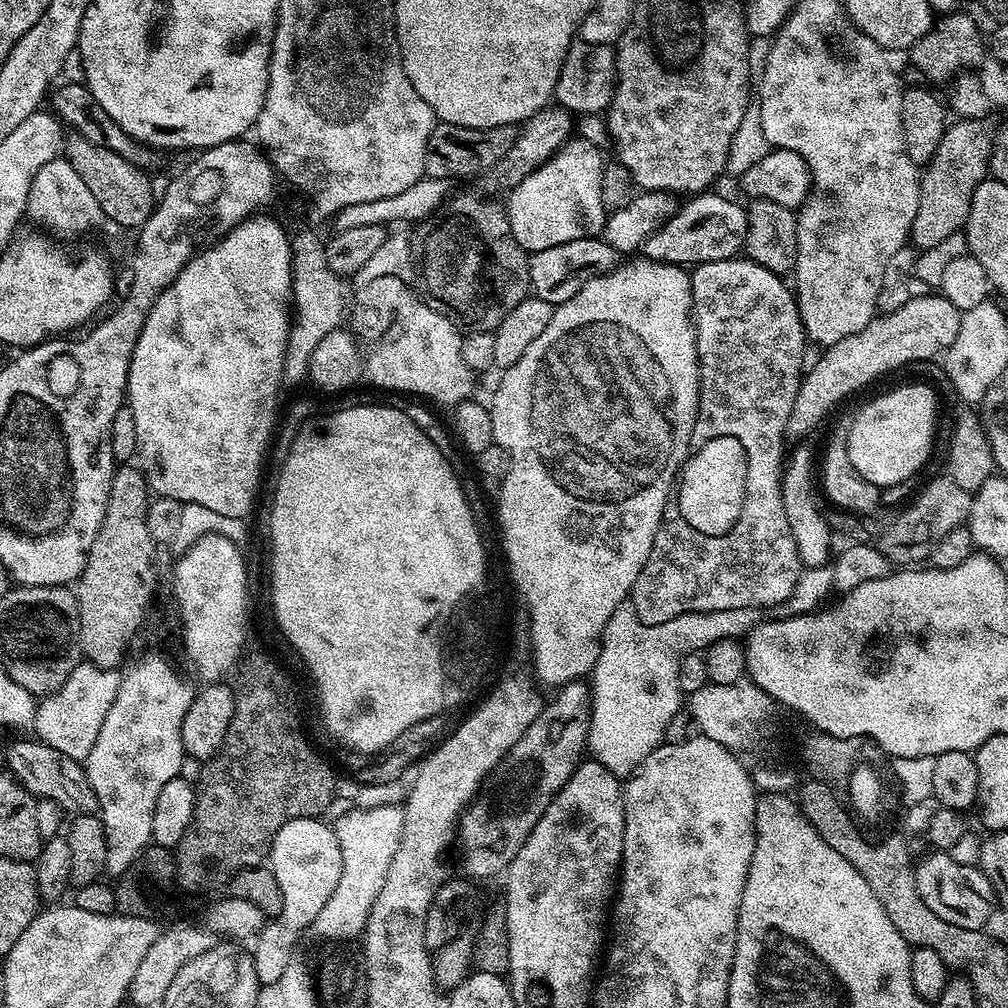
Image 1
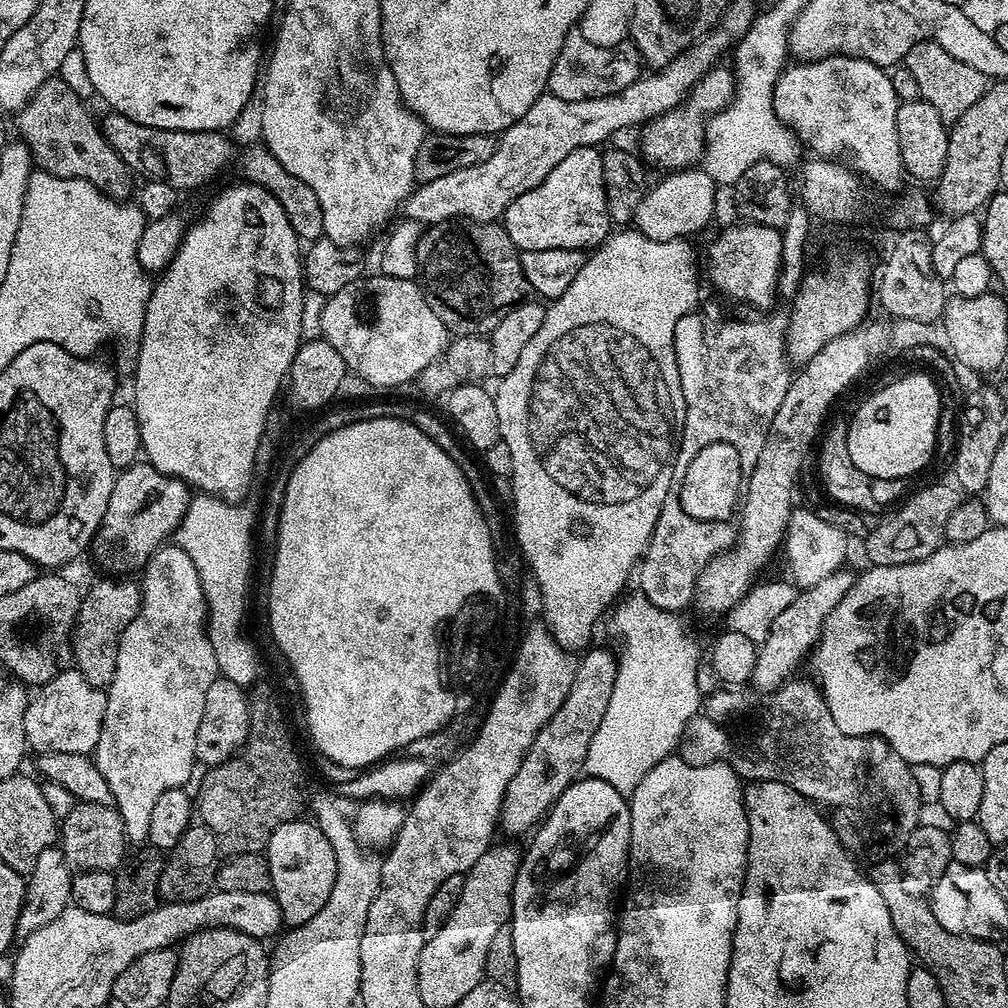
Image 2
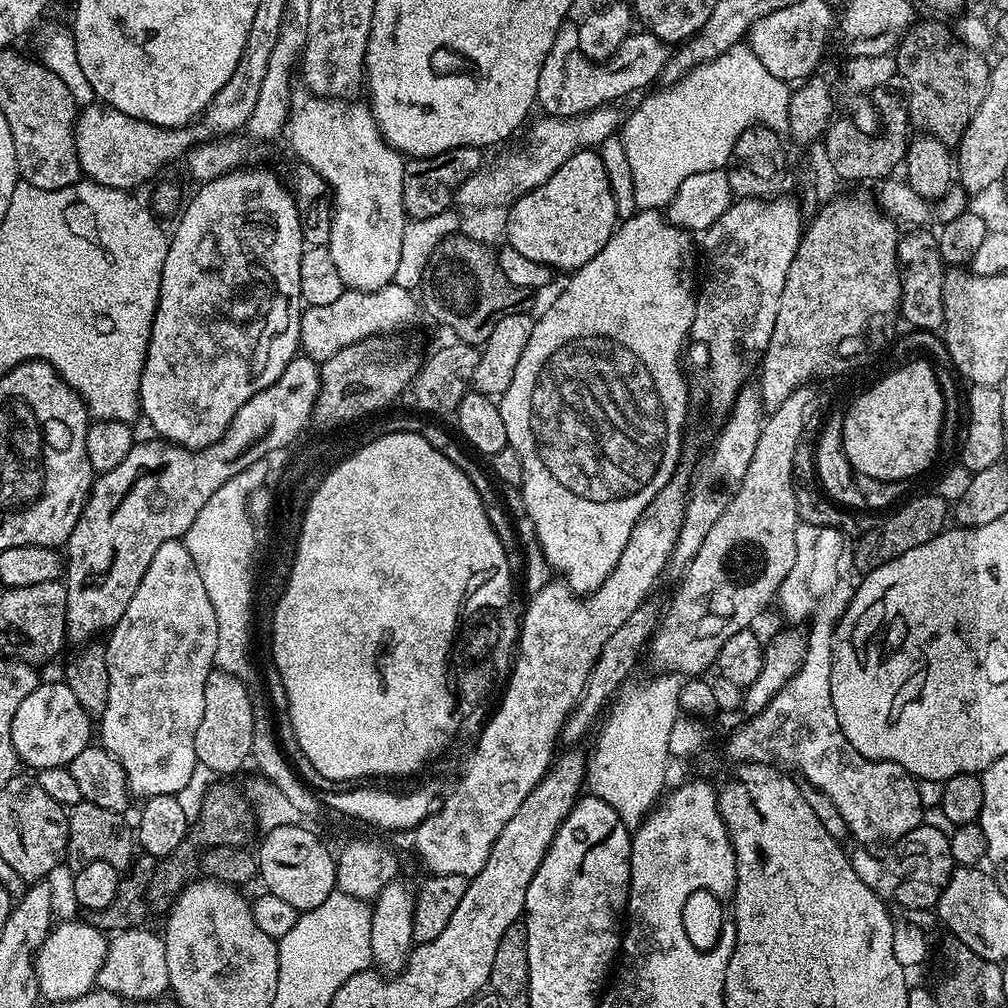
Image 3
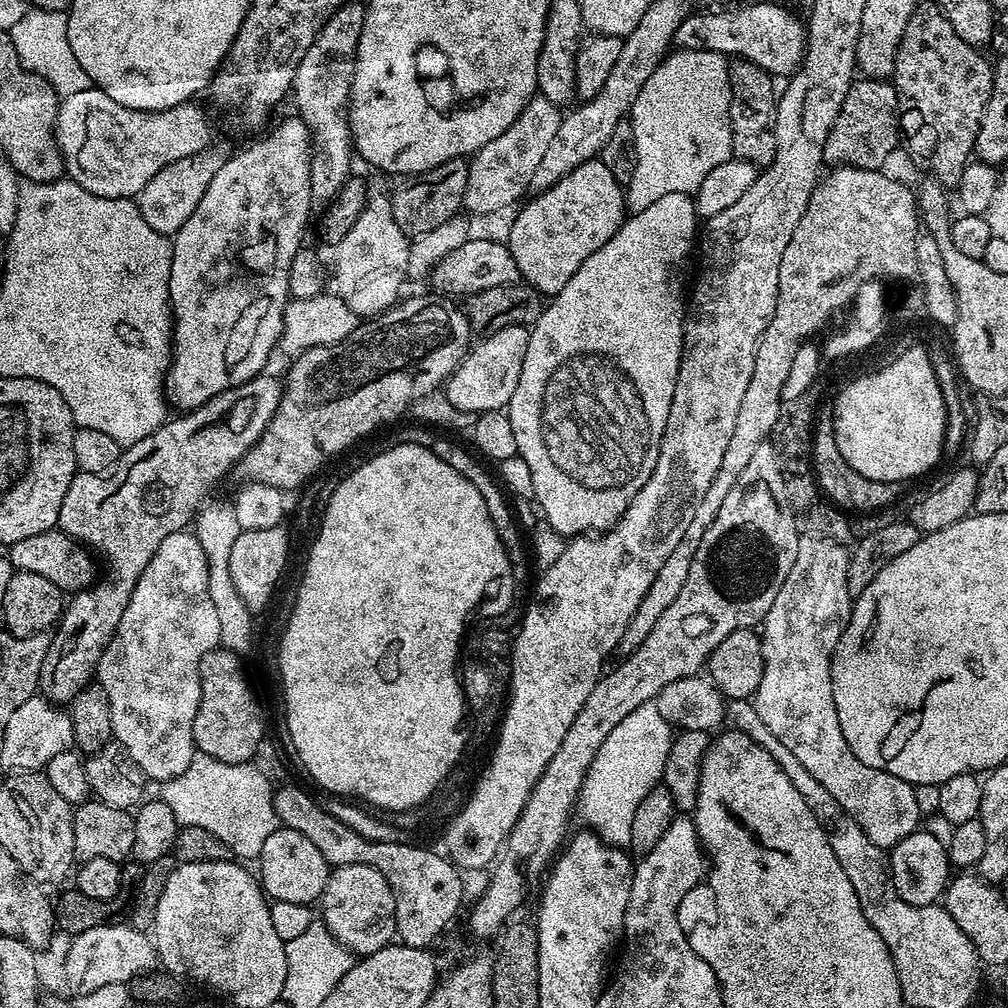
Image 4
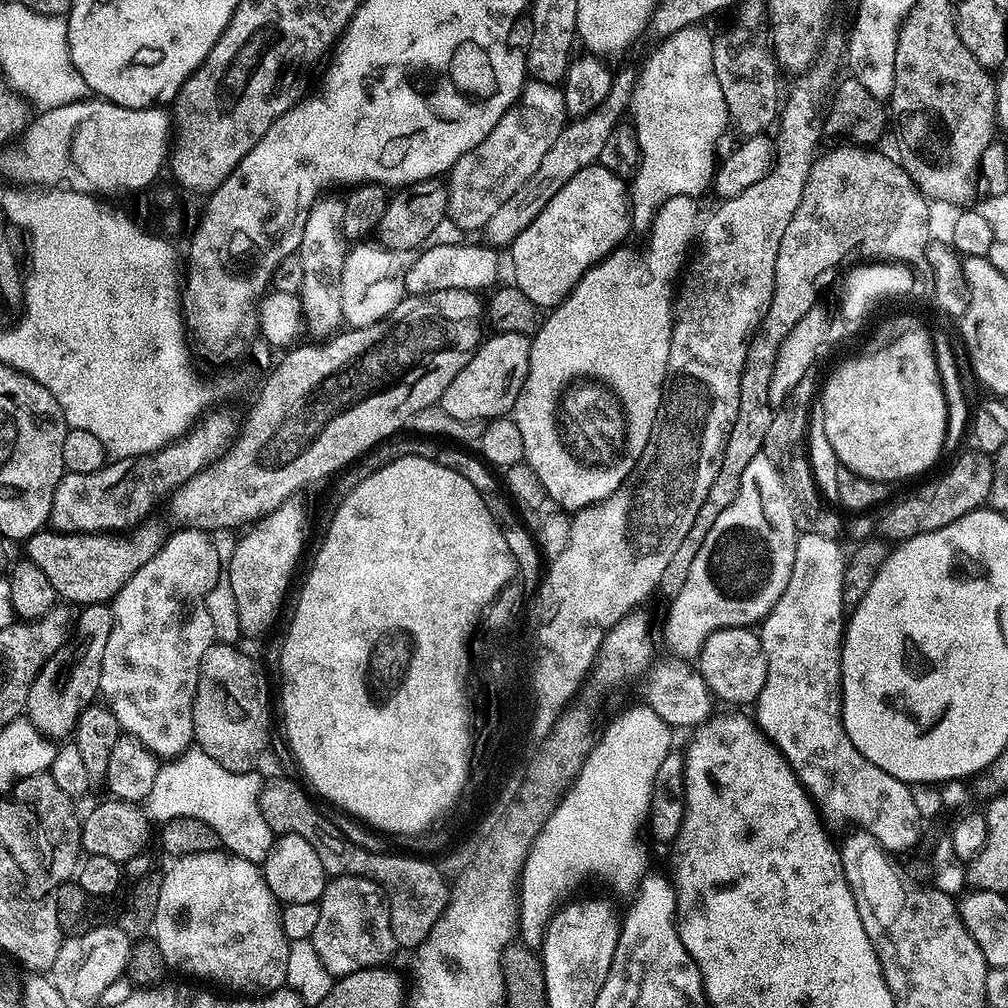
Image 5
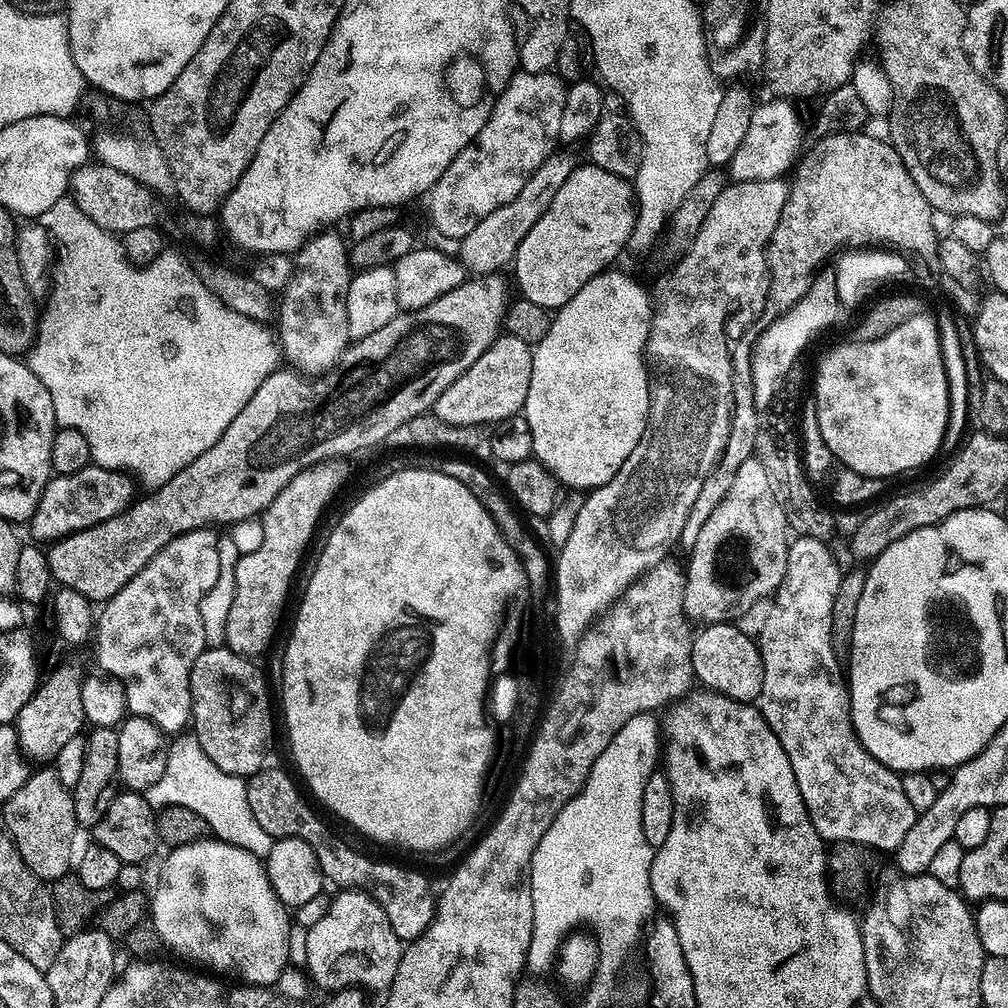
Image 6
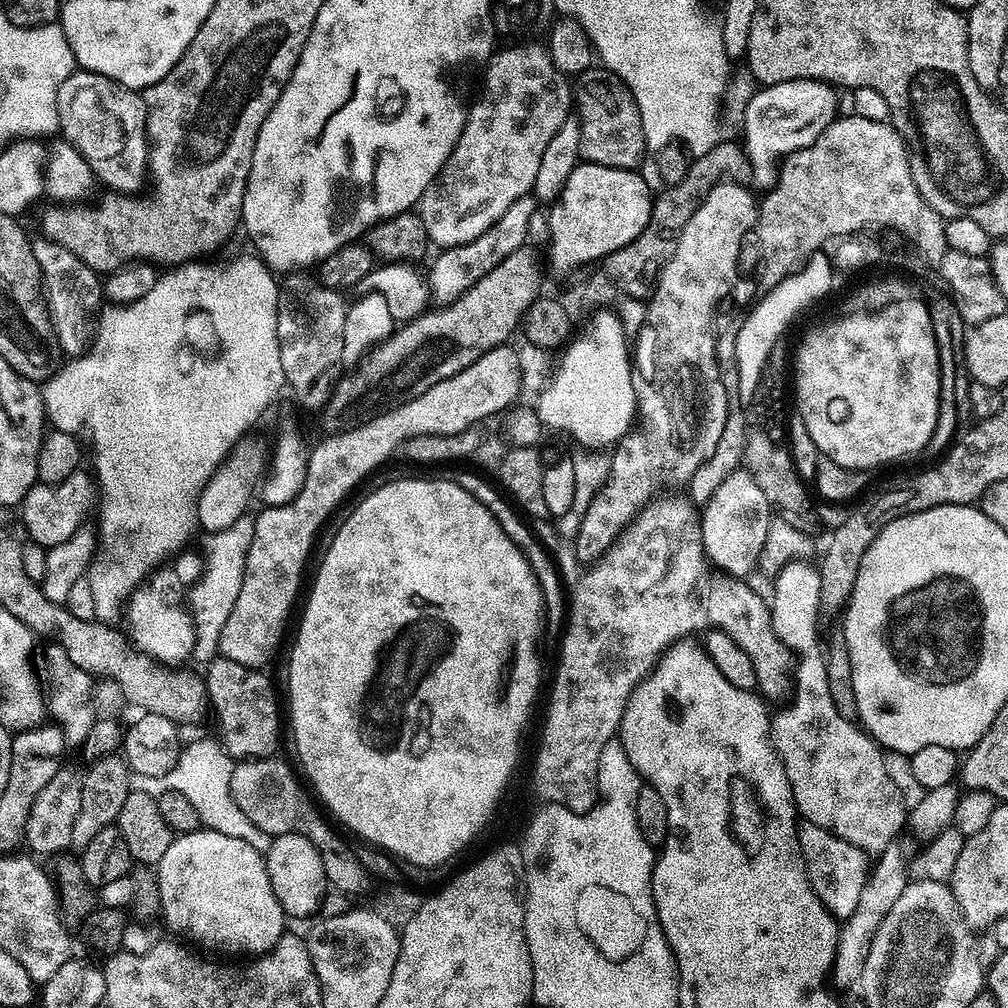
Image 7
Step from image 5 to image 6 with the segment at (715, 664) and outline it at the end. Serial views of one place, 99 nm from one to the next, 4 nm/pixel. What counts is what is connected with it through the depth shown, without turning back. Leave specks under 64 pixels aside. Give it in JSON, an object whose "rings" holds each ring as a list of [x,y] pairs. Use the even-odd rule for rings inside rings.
{"rings":[[[732,622],[704,624],[701,632],[692,637],[692,675],[705,689],[743,704],[759,701],[762,694],[764,654],[755,639],[752,640]]]}

